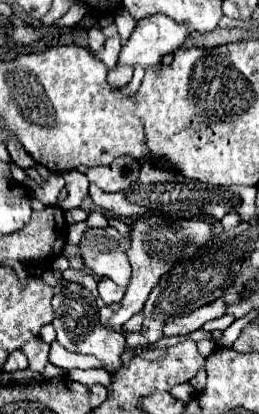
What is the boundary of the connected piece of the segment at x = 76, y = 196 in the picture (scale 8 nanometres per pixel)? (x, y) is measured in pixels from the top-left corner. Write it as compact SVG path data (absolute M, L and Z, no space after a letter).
M76 169L64 174L65 188L68 190L66 199L59 201L57 206L63 211L80 207L83 197L86 195L86 188L89 188L87 177Z

